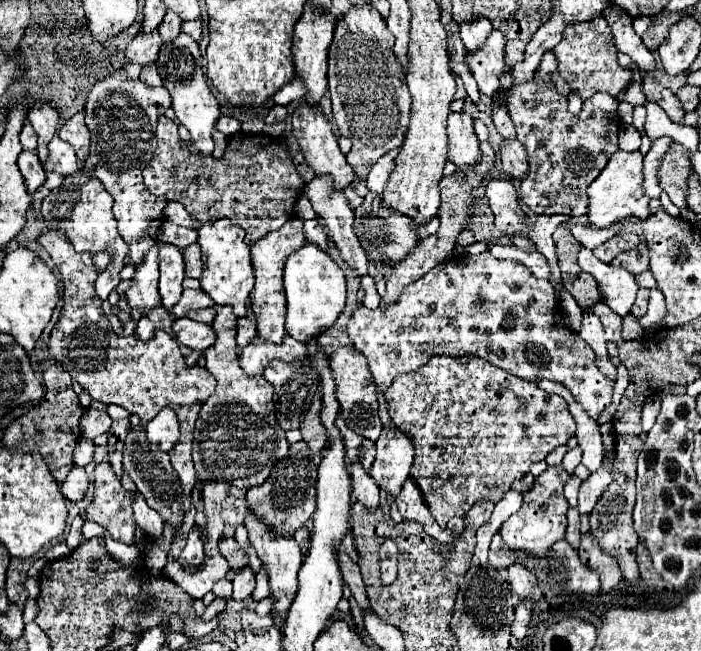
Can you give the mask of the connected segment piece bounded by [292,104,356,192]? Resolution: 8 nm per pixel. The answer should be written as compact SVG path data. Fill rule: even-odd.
M302 104L300 108L296 108L296 112L292 114L292 128L294 128L294 136L300 144L300 152L304 152L306 164L314 170L316 176L324 176L324 174L332 174L332 188L334 190L344 190L356 176L350 168L350 164L346 162L346 156L342 154L342 150L338 148L338 138L332 134L332 128L328 124L328 120L324 118L322 112L318 112L316 106L312 104Z

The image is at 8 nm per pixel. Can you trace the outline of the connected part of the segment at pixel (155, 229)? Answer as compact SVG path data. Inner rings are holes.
M124 70L112 72L90 90L86 100L86 126L90 130L90 156L84 162L82 172L98 178L114 198L114 216L118 220L118 232L128 244L128 258L134 266L144 262L144 256L158 242L162 224L162 212L168 200L154 196L142 182L142 166L154 156L156 120L170 108L170 94L166 88L152 88L140 80L126 80Z

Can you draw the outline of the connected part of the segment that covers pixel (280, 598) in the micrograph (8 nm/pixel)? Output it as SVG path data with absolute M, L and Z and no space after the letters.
M246 512L246 520L244 520L244 526L248 530L248 538L250 538L250 544L254 546L258 558L262 560L262 566L266 570L266 576L268 576L268 584L270 584L270 592L274 596L274 604L272 604L272 610L270 610L270 616L274 620L274 626L282 628L284 622L286 622L286 612L294 600L294 592L298 588L298 580L296 580L296 574L298 574L298 568L302 564L302 554L300 554L300 546L296 544L294 538L272 538L268 528L252 514L252 512Z

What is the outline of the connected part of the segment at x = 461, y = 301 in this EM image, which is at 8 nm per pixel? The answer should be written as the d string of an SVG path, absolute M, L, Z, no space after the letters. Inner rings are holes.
M482 252L478 256L452 256L450 260L440 262L422 278L406 286L398 302L388 310L358 308L348 322L348 336L354 348L358 348L368 358L374 380L382 390L386 390L398 374L420 368L432 354L446 354L480 356L494 366L530 382L542 378L560 382L572 392L572 396L582 404L592 420L598 420L602 410L612 400L614 380L600 372L590 346L576 332L564 328L562 312L554 296L552 284L548 280L536 278L524 264L514 260L496 260L488 252ZM466 296L484 298L486 302L482 306L476 306L476 302L466 300Z

